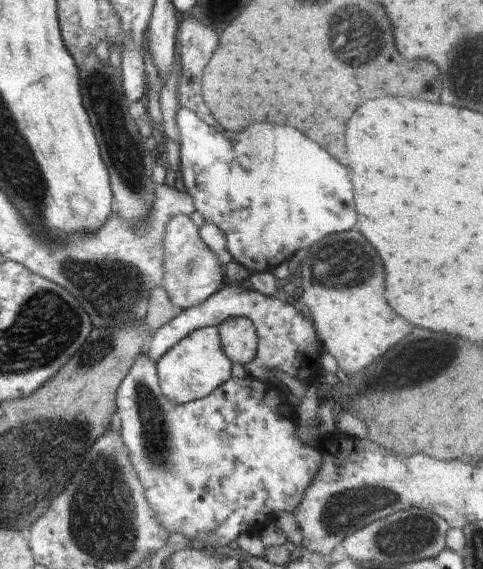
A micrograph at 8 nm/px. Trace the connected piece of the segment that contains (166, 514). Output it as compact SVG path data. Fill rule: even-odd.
M142 352L134 360L131 370L120 382L115 397L117 405L116 413L118 413L121 421L120 435L128 451L130 463L132 463L132 467L136 471L136 477L140 481L140 487L142 487L142 493L146 497L146 503L148 503L148 507L152 507L152 511L156 513L156 519L166 527L166 531L169 534L180 533L190 541L200 540L214 547L226 546L231 541L238 539L242 534L261 532L272 522L276 521L277 515L292 513L300 505L300 501L303 499L308 485L312 483L314 475L318 473L318 469L322 465L322 455L318 451L318 448L312 449L312 447L308 447L308 445L304 445L300 441L297 427L288 416L290 407L284 403L282 397L280 397L280 393L276 389L268 387L268 385L268 382L263 382L249 375L244 379L231 377L226 383L218 386L206 397L178 405L177 403L172 403L167 397L164 397L164 394L161 392L157 367L154 361L151 360L151 357L147 356L146 352Z

